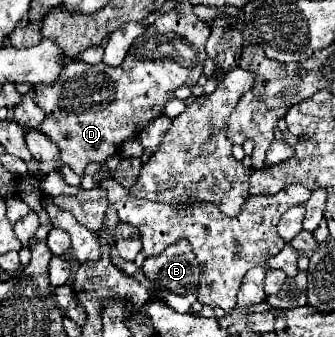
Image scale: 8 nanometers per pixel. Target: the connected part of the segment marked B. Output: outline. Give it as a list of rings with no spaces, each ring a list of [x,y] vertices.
[[[180,239],[172,243],[168,249],[164,249],[164,253],[156,257],[148,257],[142,269],[144,269],[144,275],[154,283],[154,287],[158,289],[158,293],[164,297],[164,301],[170,307],[174,307],[180,313],[188,313],[192,309],[192,303],[196,301],[196,295],[198,295],[200,267],[198,267],[196,255],[192,253],[192,247],[188,245],[188,241]]]

